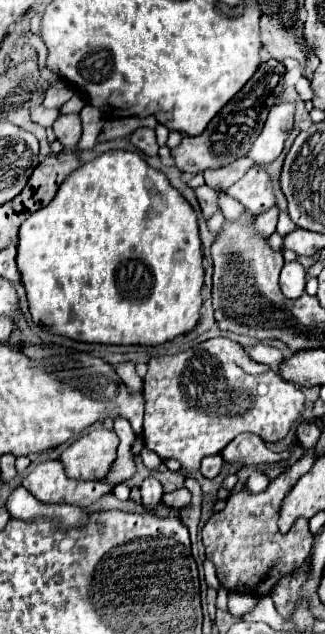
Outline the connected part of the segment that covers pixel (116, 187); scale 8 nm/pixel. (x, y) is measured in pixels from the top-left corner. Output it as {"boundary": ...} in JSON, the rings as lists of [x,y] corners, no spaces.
{"boundary":[[[109,150],[101,156],[85,162],[77,170],[73,170],[65,182],[59,186],[57,196],[43,208],[31,214],[19,228],[19,244],[17,244],[17,266],[21,272],[21,282],[27,290],[29,310],[33,322],[37,326],[47,328],[53,334],[61,334],[79,342],[93,342],[93,344],[145,344],[157,346],[163,344],[179,334],[187,334],[195,328],[199,320],[201,300],[201,286],[203,286],[203,254],[201,254],[201,240],[197,230],[197,216],[193,214],[189,202],[169,186],[169,180],[163,172],[151,168],[137,152],[129,150]]]}

